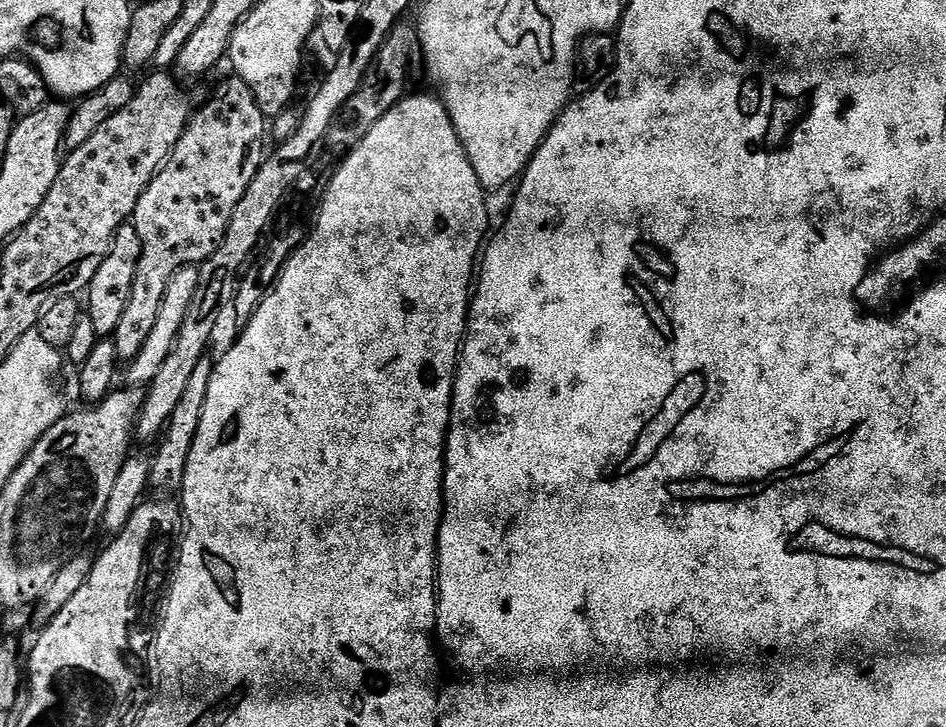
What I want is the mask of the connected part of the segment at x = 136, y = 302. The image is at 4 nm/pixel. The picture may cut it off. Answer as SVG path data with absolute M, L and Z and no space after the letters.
M239 78L231 79L222 81L216 93L201 108L199 105L193 111L192 119L171 156L164 161L164 167L156 173L150 186L146 186L142 198L138 198L134 223L138 238L142 238L144 245L138 258L130 300L126 302L126 310L122 310L122 318L110 337L114 342L117 361L127 362L138 358L142 346L146 346L146 338L150 338L150 330L154 330L154 322L158 322L158 310L162 306L162 298L166 296L166 286L170 286L170 278L174 278L178 270L203 264L210 254L214 254L216 245L222 242L230 226L230 214L234 214L234 206L242 202L246 186L250 186L254 174L266 159L266 118L250 86L246 86L246 82Z

